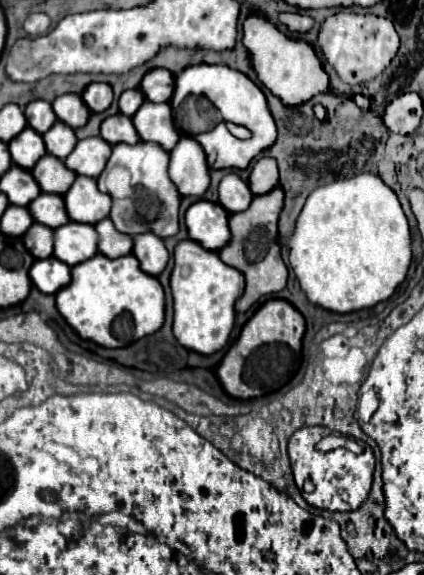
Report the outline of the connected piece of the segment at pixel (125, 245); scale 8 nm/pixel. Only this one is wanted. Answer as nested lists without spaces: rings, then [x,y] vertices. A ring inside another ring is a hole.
[[[102,219],[96,223],[98,231],[98,251],[108,259],[118,259],[122,255],[130,255],[132,251],[132,237],[120,233],[110,219]]]

